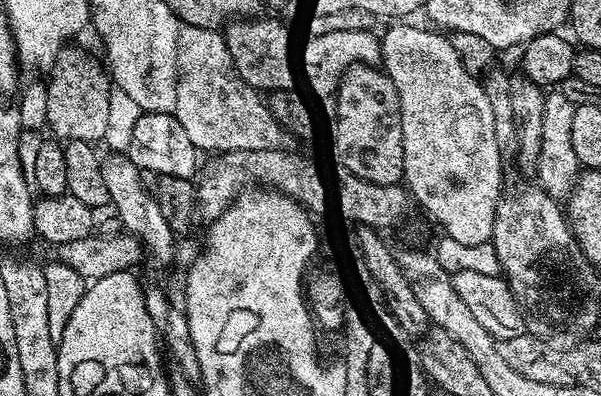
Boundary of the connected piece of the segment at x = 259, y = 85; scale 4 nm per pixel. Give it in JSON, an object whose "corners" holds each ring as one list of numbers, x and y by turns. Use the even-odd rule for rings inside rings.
{"corners":[[248,17,243,21,227,24,223,37,232,58,232,66,235,67,240,80,249,87,255,87,257,92,291,91,297,86,295,83,296,79,298,83,298,75,294,70,294,51,288,48,288,31,279,18,260,18]]}

